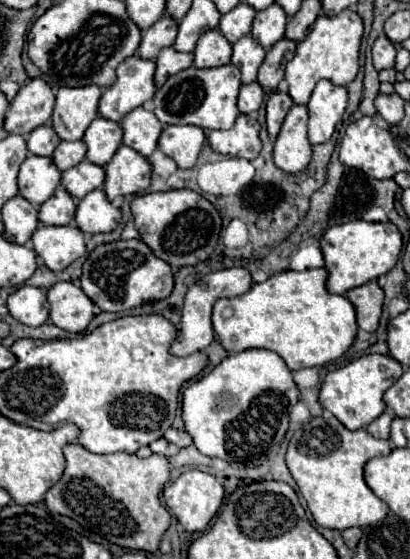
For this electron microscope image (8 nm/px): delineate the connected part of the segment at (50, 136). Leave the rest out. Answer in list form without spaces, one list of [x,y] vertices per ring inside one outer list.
[[[42,125],[38,129],[34,129],[26,141],[26,147],[32,155],[38,157],[50,157],[52,151],[56,149],[56,145],[60,143],[56,131],[50,125]]]

